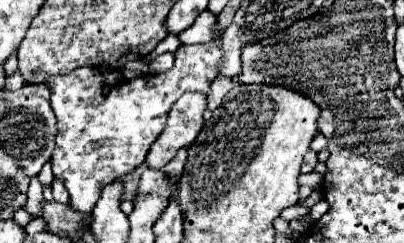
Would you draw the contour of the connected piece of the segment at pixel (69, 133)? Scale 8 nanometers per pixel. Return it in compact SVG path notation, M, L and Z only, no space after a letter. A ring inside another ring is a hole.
M218 29L218 41L208 43L208 45L180 45L176 51L176 63L170 71L157 75L146 75L146 77L136 77L130 79L118 87L112 87L106 95L102 89L102 71L100 69L90 69L82 67L76 69L68 75L58 75L58 77L42 77L34 75L27 83L46 84L52 91L52 109L58 119L58 135L56 135L56 149L52 153L52 171L54 177L64 183L64 187L70 193L70 207L78 213L82 213L84 219L90 217L100 191L108 185L118 181L118 177L130 175L144 159L154 143L154 139L160 135L166 123L166 111L172 107L172 103L184 93L184 91L202 91L208 95L208 83L216 77L218 63L222 59L222 49L220 49L220 37L222 29Z

